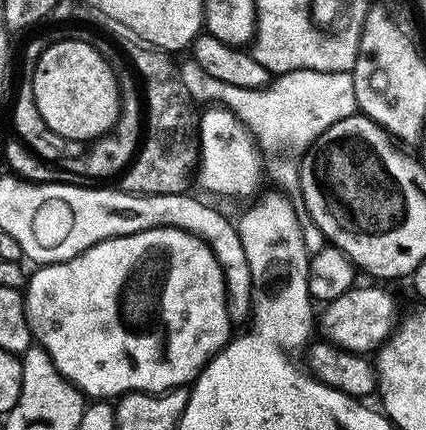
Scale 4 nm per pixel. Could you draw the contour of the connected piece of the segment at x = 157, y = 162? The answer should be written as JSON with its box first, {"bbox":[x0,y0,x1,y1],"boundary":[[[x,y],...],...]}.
{"bbox":[119,36,198,196],"boundary":[[[128,36],[122,50],[142,83],[146,125],[142,130],[140,149],[127,170],[119,175],[119,189],[128,194],[150,196],[185,193],[198,164],[198,114],[192,111],[194,100],[186,92],[186,84],[182,84],[177,63],[172,63],[173,55],[169,51],[157,50],[135,36]]]}

